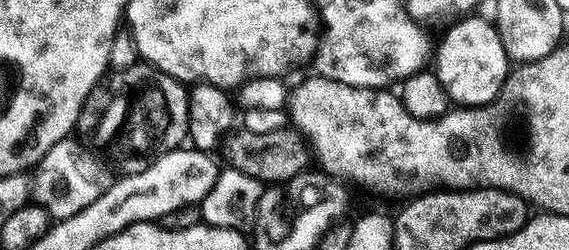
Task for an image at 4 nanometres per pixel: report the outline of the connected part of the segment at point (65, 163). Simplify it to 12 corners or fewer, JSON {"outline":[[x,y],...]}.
{"outline":[[72,136],[31,171],[31,201],[52,220],[94,204],[107,168]]}

